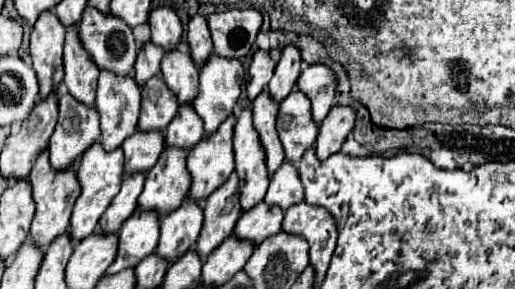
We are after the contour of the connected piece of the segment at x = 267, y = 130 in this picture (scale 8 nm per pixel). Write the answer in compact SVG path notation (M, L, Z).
M264 91L252 101L252 125L260 137L262 149L266 153L266 169L268 175L276 173L282 165L282 143L278 141L274 121L278 113L278 103L270 101L270 95Z

